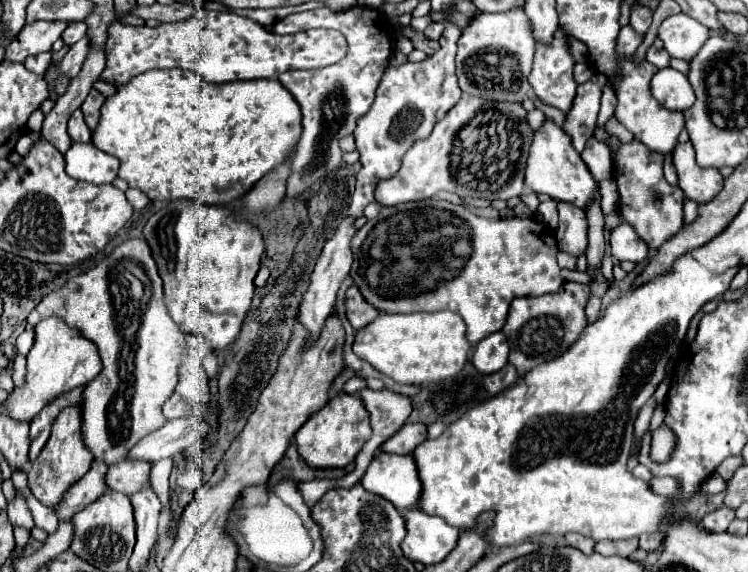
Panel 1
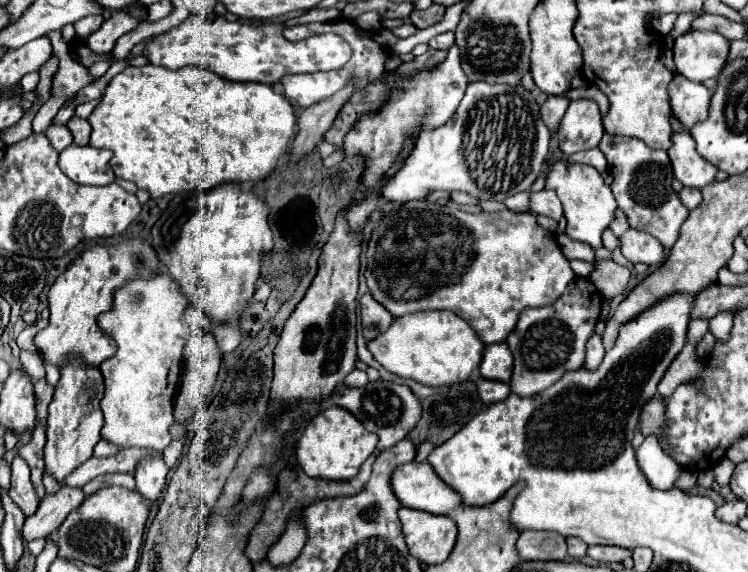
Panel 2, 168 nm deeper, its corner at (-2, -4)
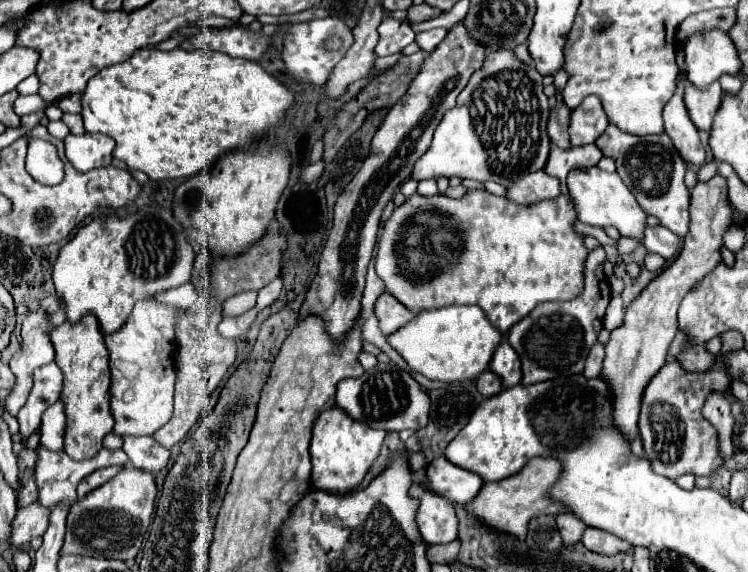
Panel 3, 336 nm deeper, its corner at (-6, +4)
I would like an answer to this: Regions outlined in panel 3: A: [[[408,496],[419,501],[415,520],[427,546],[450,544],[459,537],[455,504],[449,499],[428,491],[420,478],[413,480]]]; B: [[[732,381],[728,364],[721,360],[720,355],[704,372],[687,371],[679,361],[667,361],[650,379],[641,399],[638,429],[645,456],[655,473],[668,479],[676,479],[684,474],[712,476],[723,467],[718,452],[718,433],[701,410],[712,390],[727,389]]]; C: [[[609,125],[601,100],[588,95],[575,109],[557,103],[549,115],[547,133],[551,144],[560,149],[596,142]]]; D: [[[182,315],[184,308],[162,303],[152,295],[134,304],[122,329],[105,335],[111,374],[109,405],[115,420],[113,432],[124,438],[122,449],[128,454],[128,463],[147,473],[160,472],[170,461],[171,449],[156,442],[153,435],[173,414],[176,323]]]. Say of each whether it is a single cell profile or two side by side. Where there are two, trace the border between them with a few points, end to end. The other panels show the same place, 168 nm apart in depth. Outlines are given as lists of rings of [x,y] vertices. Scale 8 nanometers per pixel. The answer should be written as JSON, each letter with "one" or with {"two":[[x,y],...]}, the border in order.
{"A":"one","B":"one","C":{"two":[[571,110],[566,129],[571,145]]},"D":{"two":[[123,436],[138,435],[152,436]]}}

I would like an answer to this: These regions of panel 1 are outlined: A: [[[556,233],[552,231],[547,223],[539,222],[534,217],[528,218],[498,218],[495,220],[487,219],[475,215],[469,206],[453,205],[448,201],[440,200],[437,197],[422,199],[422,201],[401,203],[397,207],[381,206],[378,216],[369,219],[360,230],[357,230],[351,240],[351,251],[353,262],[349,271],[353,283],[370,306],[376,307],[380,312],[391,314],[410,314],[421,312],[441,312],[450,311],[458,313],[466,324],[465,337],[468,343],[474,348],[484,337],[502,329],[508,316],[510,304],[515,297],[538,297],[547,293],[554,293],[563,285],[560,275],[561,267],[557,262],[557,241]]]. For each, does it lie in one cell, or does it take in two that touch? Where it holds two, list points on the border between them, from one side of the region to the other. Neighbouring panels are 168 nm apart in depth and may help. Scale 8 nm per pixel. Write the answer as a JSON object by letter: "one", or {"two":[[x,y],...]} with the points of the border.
{"A":"one"}

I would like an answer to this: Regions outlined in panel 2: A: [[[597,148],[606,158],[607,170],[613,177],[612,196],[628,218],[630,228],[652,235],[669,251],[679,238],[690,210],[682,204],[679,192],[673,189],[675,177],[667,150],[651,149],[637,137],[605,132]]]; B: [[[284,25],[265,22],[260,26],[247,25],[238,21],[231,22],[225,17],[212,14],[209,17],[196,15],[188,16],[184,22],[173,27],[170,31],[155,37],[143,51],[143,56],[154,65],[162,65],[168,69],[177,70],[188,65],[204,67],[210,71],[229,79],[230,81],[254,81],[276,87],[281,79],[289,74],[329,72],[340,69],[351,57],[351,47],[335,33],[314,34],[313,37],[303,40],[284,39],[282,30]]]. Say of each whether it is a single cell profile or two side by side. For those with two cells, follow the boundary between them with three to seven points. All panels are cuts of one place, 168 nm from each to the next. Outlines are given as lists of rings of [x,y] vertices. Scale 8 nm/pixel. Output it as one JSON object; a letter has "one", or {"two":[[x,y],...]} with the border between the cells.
{"A":"one","B":"one"}

